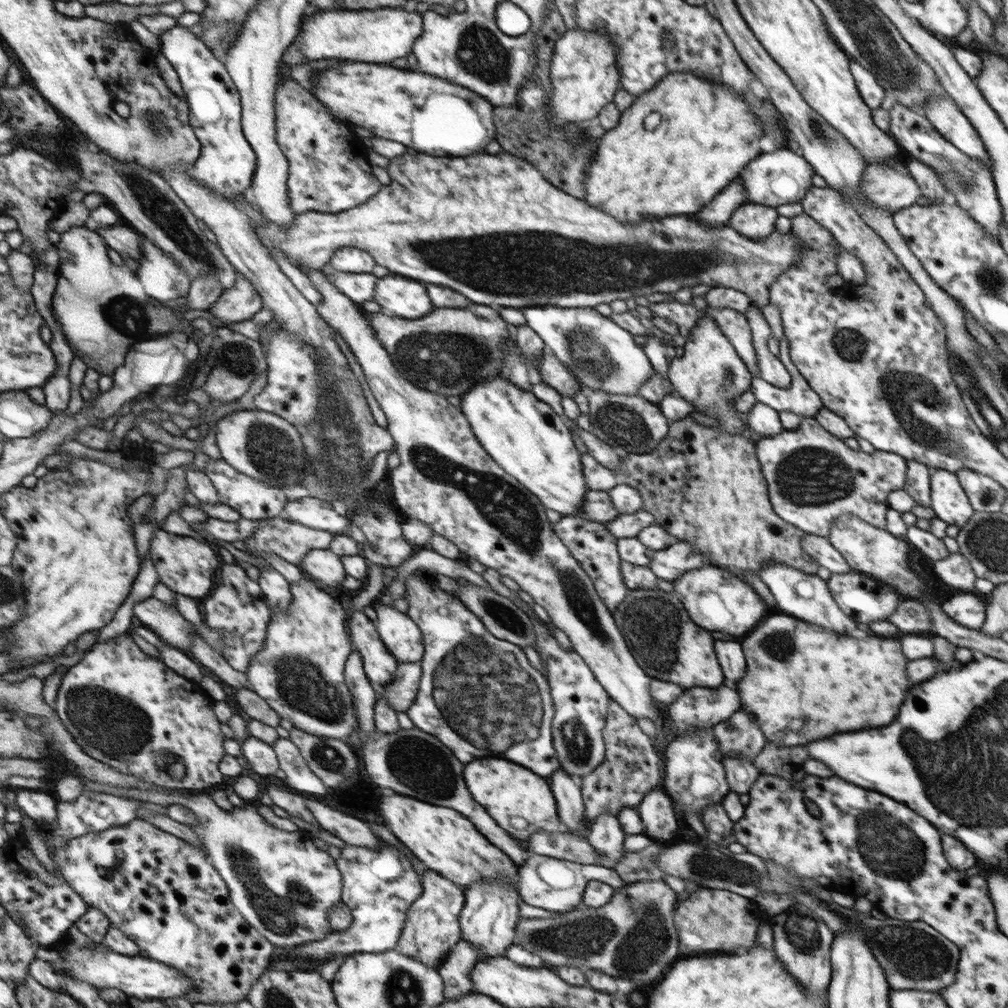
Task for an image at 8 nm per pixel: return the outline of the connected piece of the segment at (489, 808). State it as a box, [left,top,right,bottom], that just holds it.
[464,758,560,840]

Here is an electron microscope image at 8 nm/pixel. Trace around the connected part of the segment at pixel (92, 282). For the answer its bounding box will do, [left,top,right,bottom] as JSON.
[58,226,116,296]

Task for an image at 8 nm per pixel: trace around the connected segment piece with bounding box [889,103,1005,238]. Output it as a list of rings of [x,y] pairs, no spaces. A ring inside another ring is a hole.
[[[901,103],[894,104],[889,112],[889,131],[892,132],[892,136],[898,141],[898,144],[902,145],[902,149],[910,153],[912,158],[922,161],[923,164],[934,169],[941,176],[946,190],[954,194],[956,203],[961,205],[964,211],[968,211],[970,217],[974,217],[988,235],[999,238],[1000,227],[1002,227],[1005,216],[1002,212],[1000,197],[997,194],[992,169],[962,153],[957,145],[946,140],[937,131],[936,126],[926,116],[918,115]]]

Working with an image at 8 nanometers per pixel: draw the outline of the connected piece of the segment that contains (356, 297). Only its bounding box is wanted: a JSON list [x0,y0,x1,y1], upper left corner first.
[328,267,377,304]

